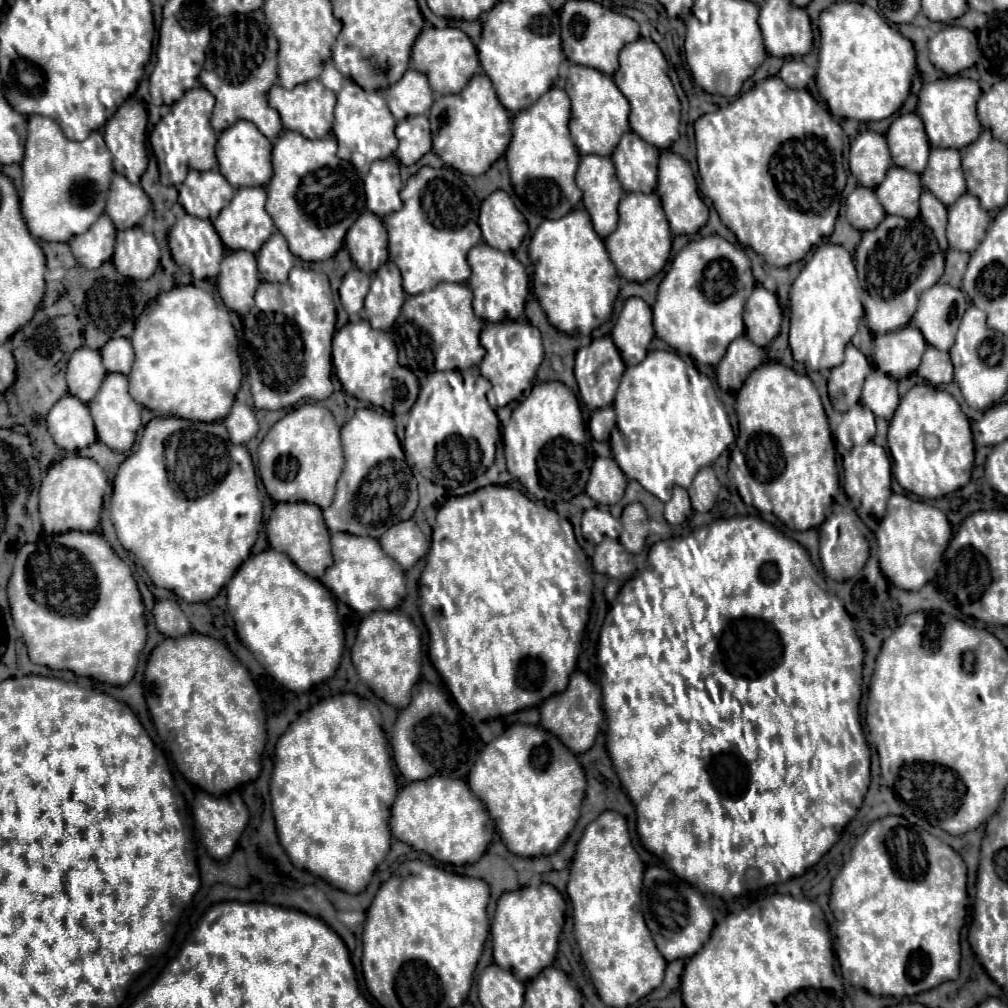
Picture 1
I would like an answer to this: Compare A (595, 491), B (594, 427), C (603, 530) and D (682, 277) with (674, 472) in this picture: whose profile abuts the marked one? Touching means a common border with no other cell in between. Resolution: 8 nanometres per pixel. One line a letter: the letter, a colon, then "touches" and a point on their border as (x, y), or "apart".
A: touches (620, 468)
B: touches (615, 423)
C: apart
D: touches (679, 353)

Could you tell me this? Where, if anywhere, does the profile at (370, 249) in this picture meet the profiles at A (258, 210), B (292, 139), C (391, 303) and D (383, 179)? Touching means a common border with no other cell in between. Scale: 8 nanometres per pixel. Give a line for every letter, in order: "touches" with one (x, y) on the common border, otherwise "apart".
A: apart
B: touches (350, 227)
C: touches (378, 268)
D: touches (374, 213)

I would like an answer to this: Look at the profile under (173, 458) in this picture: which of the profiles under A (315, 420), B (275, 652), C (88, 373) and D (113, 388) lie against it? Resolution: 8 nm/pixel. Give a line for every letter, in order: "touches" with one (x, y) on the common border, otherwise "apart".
A: touches (257, 473)
B: touches (237, 569)
C: apart
D: touches (138, 438)

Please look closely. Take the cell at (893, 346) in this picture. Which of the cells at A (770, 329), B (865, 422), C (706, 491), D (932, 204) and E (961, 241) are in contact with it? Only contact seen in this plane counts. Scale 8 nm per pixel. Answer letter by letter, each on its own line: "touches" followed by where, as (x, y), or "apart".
A: apart
B: apart
C: apart
D: apart
E: apart

